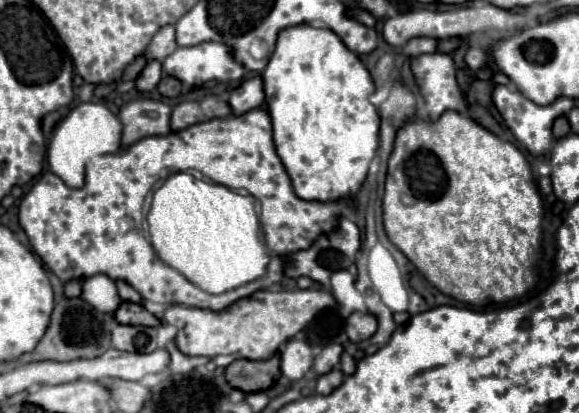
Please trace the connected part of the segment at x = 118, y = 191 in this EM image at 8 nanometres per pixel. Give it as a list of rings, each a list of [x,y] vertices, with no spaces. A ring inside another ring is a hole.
[[[265,108],[249,110],[249,114],[241,116],[229,116],[229,118],[215,118],[213,122],[201,122],[197,126],[189,126],[189,130],[179,130],[171,132],[167,136],[149,136],[141,138],[139,142],[125,146],[117,154],[107,154],[107,156],[97,156],[89,160],[87,166],[87,178],[83,188],[69,188],[61,178],[57,178],[53,172],[45,172],[39,182],[31,188],[31,192],[21,200],[19,206],[19,224],[23,226],[25,234],[29,239],[33,252],[63,280],[77,280],[77,278],[89,278],[95,274],[105,274],[111,280],[125,280],[131,284],[145,300],[159,302],[159,304],[169,304],[177,302],[183,306],[193,306],[193,308],[209,308],[209,310],[225,310],[229,304],[261,290],[273,284],[281,282],[283,276],[283,258],[291,252],[309,248],[313,238],[319,234],[325,234],[337,226],[339,216],[347,216],[353,208],[347,202],[307,202],[295,196],[291,188],[291,180],[285,172],[285,166],[281,164],[275,146],[273,146],[273,136],[271,136],[271,118]],[[185,170],[199,170],[203,176],[211,178],[217,184],[223,184],[227,188],[239,190],[245,188],[249,194],[253,194],[261,204],[263,204],[263,218],[261,218],[261,228],[263,228],[263,238],[271,250],[271,264],[267,268],[267,276],[245,284],[237,290],[225,292],[225,294],[207,294],[195,284],[191,284],[185,276],[181,276],[177,270],[167,266],[157,252],[153,250],[151,242],[141,234],[141,224],[143,224],[143,202],[145,196],[151,192],[151,188],[157,182],[165,182],[169,176]]]

